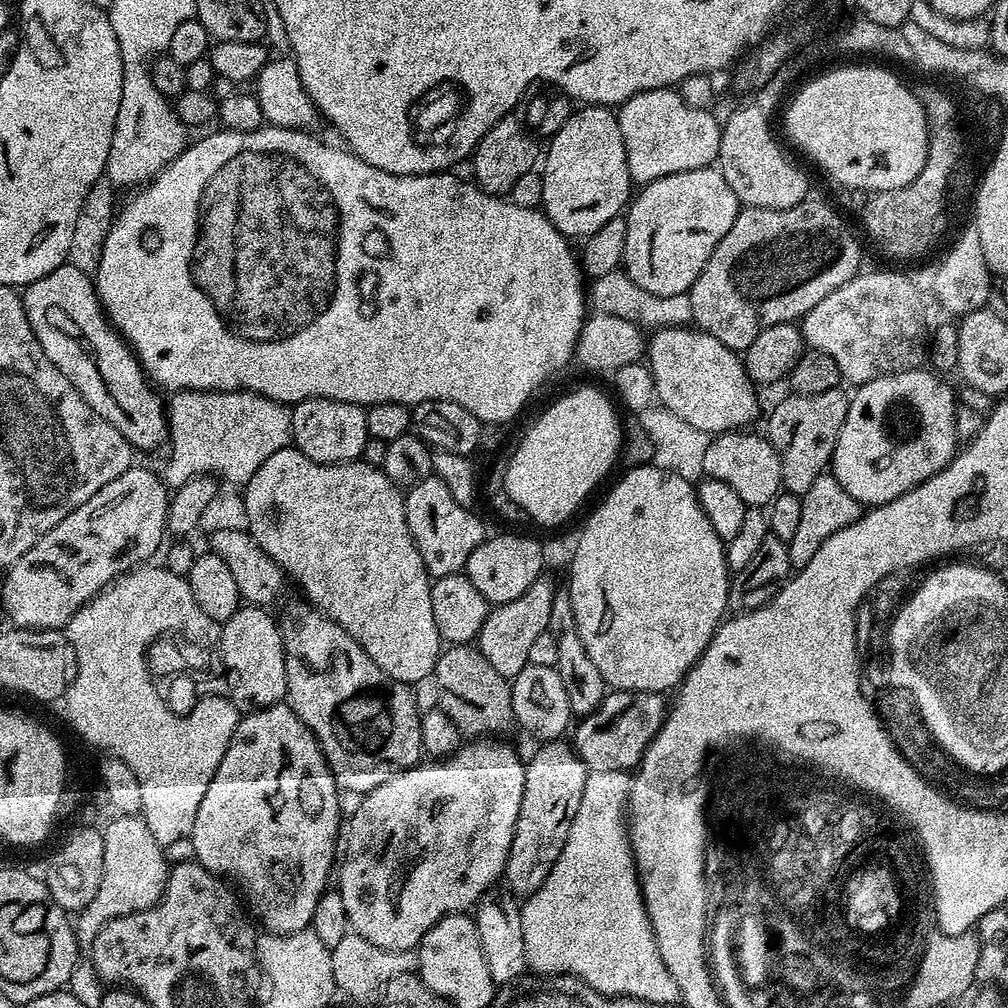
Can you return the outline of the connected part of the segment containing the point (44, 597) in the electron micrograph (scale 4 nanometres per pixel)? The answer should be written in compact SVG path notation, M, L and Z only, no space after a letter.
M133 466L126 469L118 478L114 478L114 482L110 482L106 486L102 486L102 490L98 490L98 494L94 494L94 498L90 498L90 502L86 502L82 506L78 506L78 510L74 510L74 514L70 514L66 518L62 518L62 522L58 522L58 526L54 526L54 530L50 530L40 539L36 545L30 550L26 550L26 554L22 554L22 558L18 558L3 573L4 576L4 612L12 619L11 623L18 628L55 628L63 629L68 623L68 619L80 609L83 604L88 604L96 597L104 588L107 588L117 576L124 575L125 572L132 571L133 568L143 565L156 551L160 548L160 543L166 537L166 529L168 527L168 501L170 499L169 489L166 487L163 479L159 475L156 476L148 468L139 468Z

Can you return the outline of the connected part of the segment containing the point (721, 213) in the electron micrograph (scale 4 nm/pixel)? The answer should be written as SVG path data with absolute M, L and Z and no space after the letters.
M712 166L651 180L635 193L626 212L628 229L623 271L627 272L631 280L638 282L642 290L650 290L650 294L669 296L687 292L702 274L710 254L714 254L714 246L718 246L718 242L726 238L730 226L734 226L734 218L741 207L734 190L726 186L726 178L722 178L720 171Z

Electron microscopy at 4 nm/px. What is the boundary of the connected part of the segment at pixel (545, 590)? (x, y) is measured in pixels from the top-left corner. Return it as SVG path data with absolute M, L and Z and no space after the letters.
M541 574L534 582L534 586L526 590L526 594L514 598L514 602L495 605L489 611L478 637L478 647L486 662L490 662L490 666L494 666L498 674L505 678L514 677L529 663L531 644L536 641L538 634L548 631L550 610L554 610L557 591L558 585L548 577L548 574Z

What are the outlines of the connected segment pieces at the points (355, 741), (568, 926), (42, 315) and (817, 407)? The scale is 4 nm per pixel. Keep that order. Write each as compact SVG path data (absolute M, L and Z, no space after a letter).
M303 603L290 605L284 613L279 613L278 616L284 657L286 658L286 690L288 691L286 703L288 707L294 710L294 714L298 714L298 718L303 724L315 734L316 740L320 743L320 748L324 751L324 757L328 760L332 776L336 779L337 789L343 790L345 793L348 791L363 794L382 786L382 782L386 782L394 774L405 772L408 768L414 768L421 763L422 734L420 733L420 717L422 712L421 709L416 709L416 700L412 697L413 689L409 685L403 684L401 680L391 680L389 676L380 671L380 667L370 658L370 654L366 654L366 650L362 650L360 643L345 628L329 620L320 609L313 608L311 603Z
M606 770L605 772L589 772L586 778L586 790L582 790L582 802L578 802L578 814L574 814L574 822L570 822L570 834L566 838L566 846L562 846L562 854L558 854L558 862L550 870L546 882L533 896L523 901L520 913L522 914L522 934L526 942L527 963L532 964L540 974L567 974L589 984L594 990L604 993L609 998L630 996L646 1002L654 1002L657 1006L677 1003L680 1000L678 982L666 970L652 933L652 922L648 919L648 911L644 905L644 896L640 892L640 878L636 874L636 862L632 855L632 844L628 840L628 826L626 823L626 809L628 807L628 792L632 788L632 776L627 771Z
M66 262L50 274L27 285L23 289L22 299L26 318L46 358L50 358L50 362L54 362L54 366L58 366L58 370L66 374L66 378L74 386L74 390L78 390L80 397L88 403L90 410L94 410L94 414L110 422L114 430L118 430L128 439L133 449L156 448L159 444L161 447L165 443L168 431L165 401L160 401L161 393L150 383L144 367L136 359L136 354L128 341L112 327L112 321L100 305L93 277L89 273L87 276L82 269L75 268L72 262Z
M838 387L826 390L826 394L809 396L788 394L785 400L777 402L777 414L789 416L796 423L792 428L792 437L789 438L788 445L780 452L783 491L793 492L794 495L803 498L806 490L814 486L816 479L829 471L838 434L848 417L850 396L844 391L843 387Z

